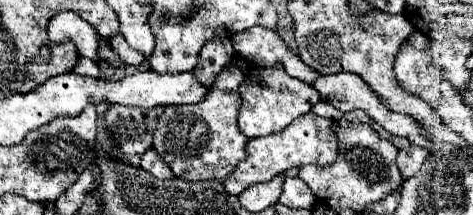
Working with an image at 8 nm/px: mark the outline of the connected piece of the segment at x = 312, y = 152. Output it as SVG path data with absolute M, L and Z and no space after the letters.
M308 112L304 116L298 116L286 130L278 134L250 138L246 152L248 152L248 158L240 162L234 168L234 172L224 180L226 190L234 196L238 196L246 186L252 186L256 182L268 182L274 174L286 172L290 168L300 168L306 164L318 164L318 166L332 164L334 156L338 154L338 142L332 130L332 120L316 116L314 112Z

